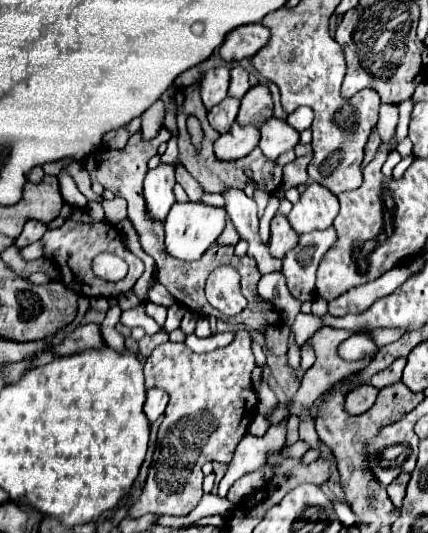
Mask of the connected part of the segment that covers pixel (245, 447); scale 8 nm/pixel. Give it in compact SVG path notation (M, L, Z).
M280 424L270 426L264 436L246 434L244 440L236 446L234 458L228 464L228 470L218 484L218 496L224 498L228 488L232 486L232 482L238 480L240 476L244 476L246 472L260 470L266 464L270 452L282 450L284 438L286 438L286 426L280 426Z

